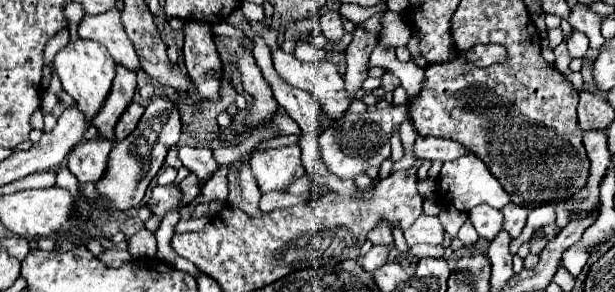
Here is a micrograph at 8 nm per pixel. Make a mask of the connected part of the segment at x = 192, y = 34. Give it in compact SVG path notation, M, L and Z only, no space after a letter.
M189 21L183 45L185 65L201 97L217 101L221 85L221 59L213 43L211 25Z

